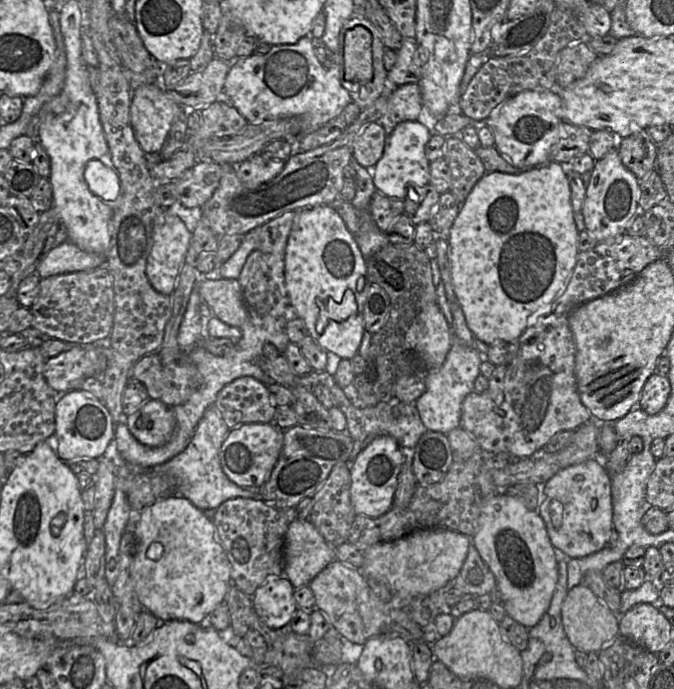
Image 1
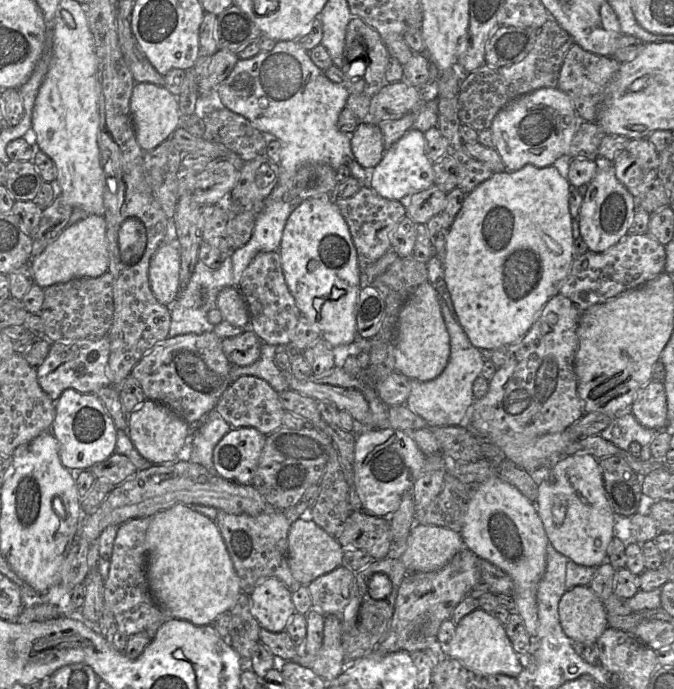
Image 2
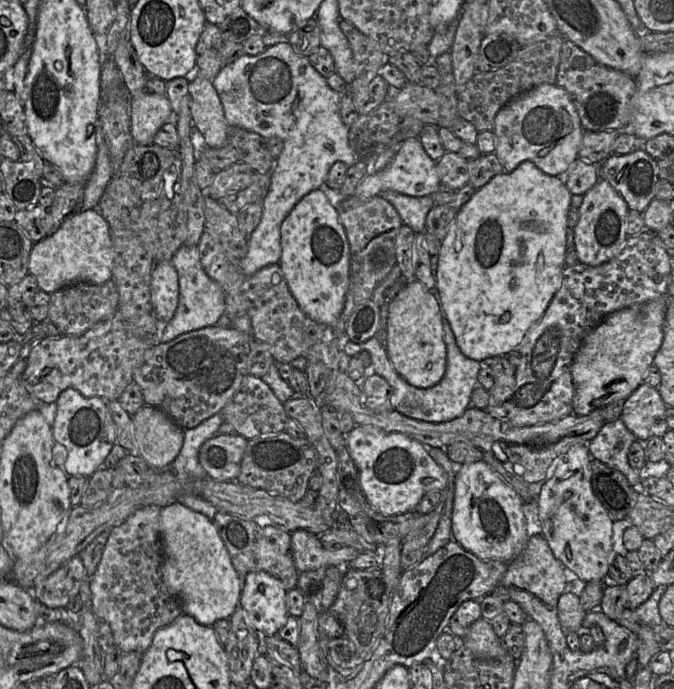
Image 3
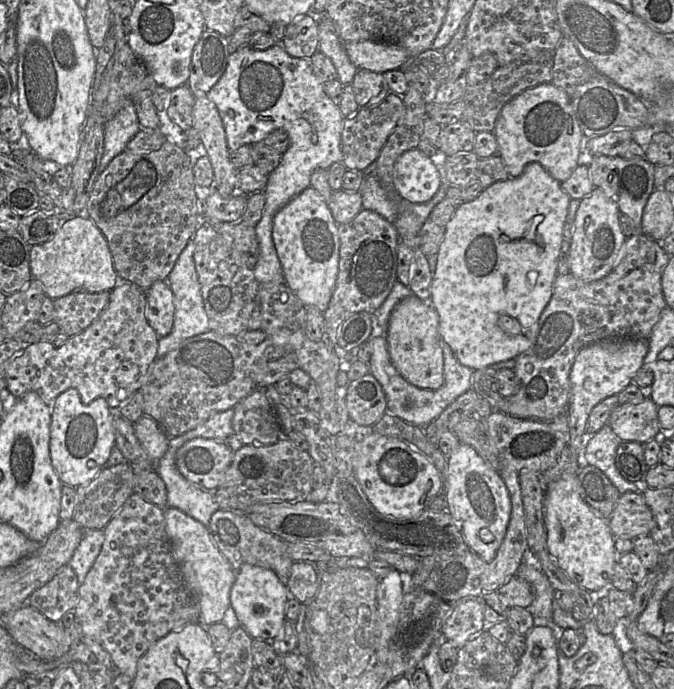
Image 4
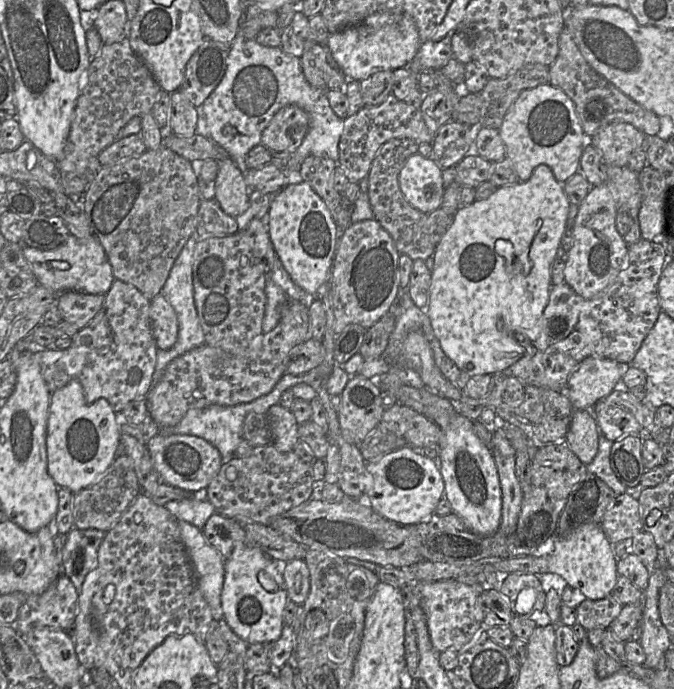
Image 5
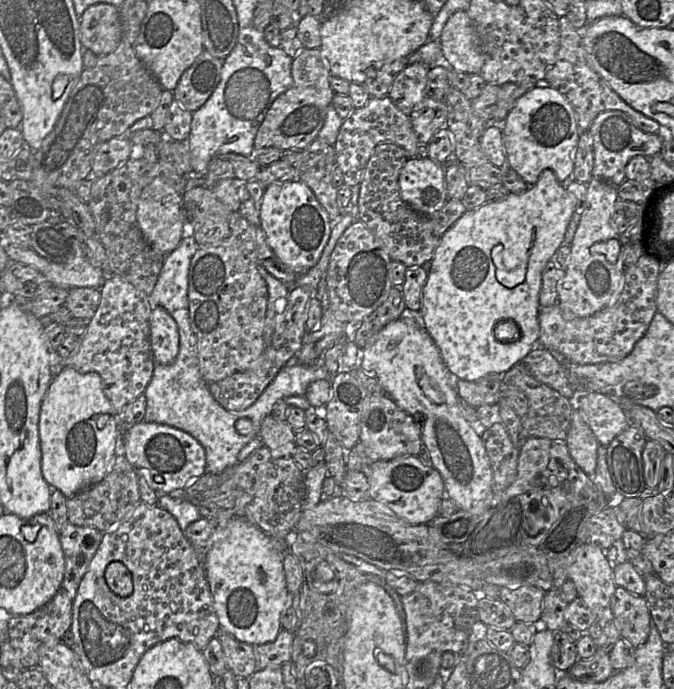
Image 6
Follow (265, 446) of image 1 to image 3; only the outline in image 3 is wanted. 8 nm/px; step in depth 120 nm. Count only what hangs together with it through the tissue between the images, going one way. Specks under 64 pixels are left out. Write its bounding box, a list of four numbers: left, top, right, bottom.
[199,434,248,481]

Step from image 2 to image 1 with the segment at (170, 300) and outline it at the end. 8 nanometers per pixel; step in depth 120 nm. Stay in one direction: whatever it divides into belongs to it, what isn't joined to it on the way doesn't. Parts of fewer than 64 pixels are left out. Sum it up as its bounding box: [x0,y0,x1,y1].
[146,209,192,296]

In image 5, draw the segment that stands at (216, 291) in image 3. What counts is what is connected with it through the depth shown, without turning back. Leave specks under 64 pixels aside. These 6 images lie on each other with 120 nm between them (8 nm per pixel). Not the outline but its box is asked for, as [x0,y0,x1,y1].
[153,236,205,385]

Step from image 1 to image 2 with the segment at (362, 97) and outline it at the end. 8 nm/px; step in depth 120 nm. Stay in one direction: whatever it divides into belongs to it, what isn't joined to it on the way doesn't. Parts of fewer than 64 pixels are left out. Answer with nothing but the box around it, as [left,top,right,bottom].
[343,17,389,96]

